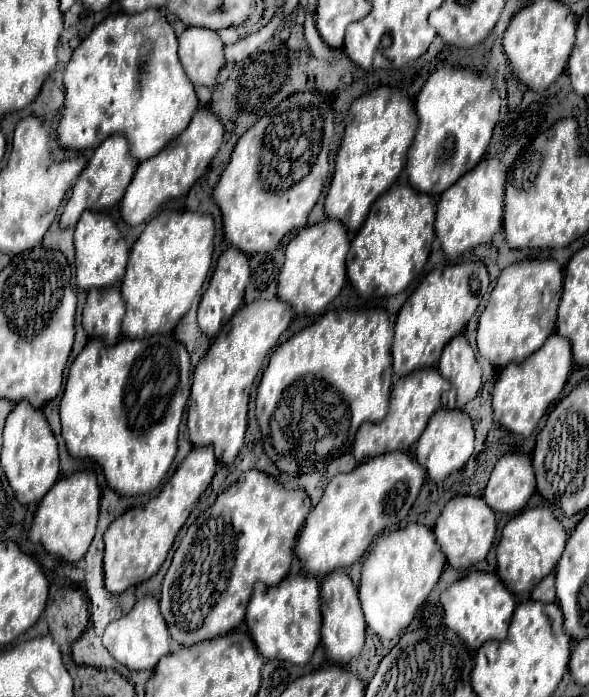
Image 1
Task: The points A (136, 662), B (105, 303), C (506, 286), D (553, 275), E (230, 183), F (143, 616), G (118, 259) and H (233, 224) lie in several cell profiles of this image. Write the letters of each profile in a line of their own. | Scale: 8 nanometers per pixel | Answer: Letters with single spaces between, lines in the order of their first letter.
A F
B
C D
E H
G

